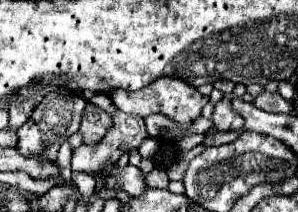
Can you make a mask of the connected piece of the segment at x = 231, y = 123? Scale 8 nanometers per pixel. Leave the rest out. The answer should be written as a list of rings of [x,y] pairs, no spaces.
[[[225,93],[223,99],[215,103],[215,113],[213,113],[215,131],[231,131],[231,129],[243,127],[243,117],[231,107],[231,101],[233,101],[233,95]]]

